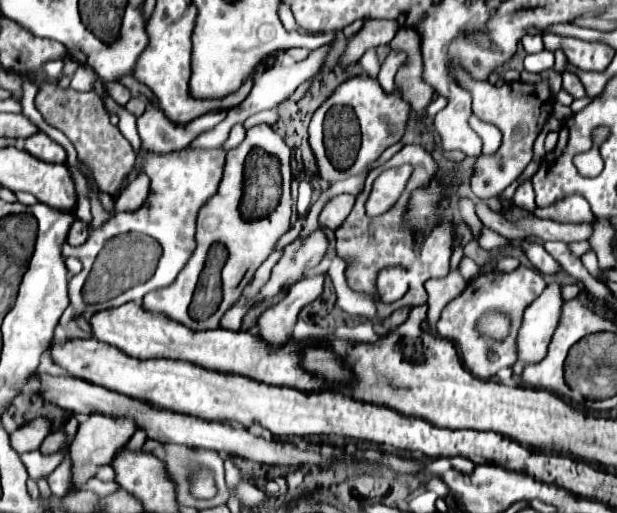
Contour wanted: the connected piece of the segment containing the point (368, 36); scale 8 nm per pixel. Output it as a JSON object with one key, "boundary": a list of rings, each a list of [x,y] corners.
{"boundary":[[[365,18],[363,28],[359,30],[357,36],[349,40],[347,52],[343,54],[343,64],[353,64],[357,62],[369,48],[377,48],[381,44],[389,44],[393,36],[397,34],[397,22],[389,20],[375,20],[375,18]]]}

